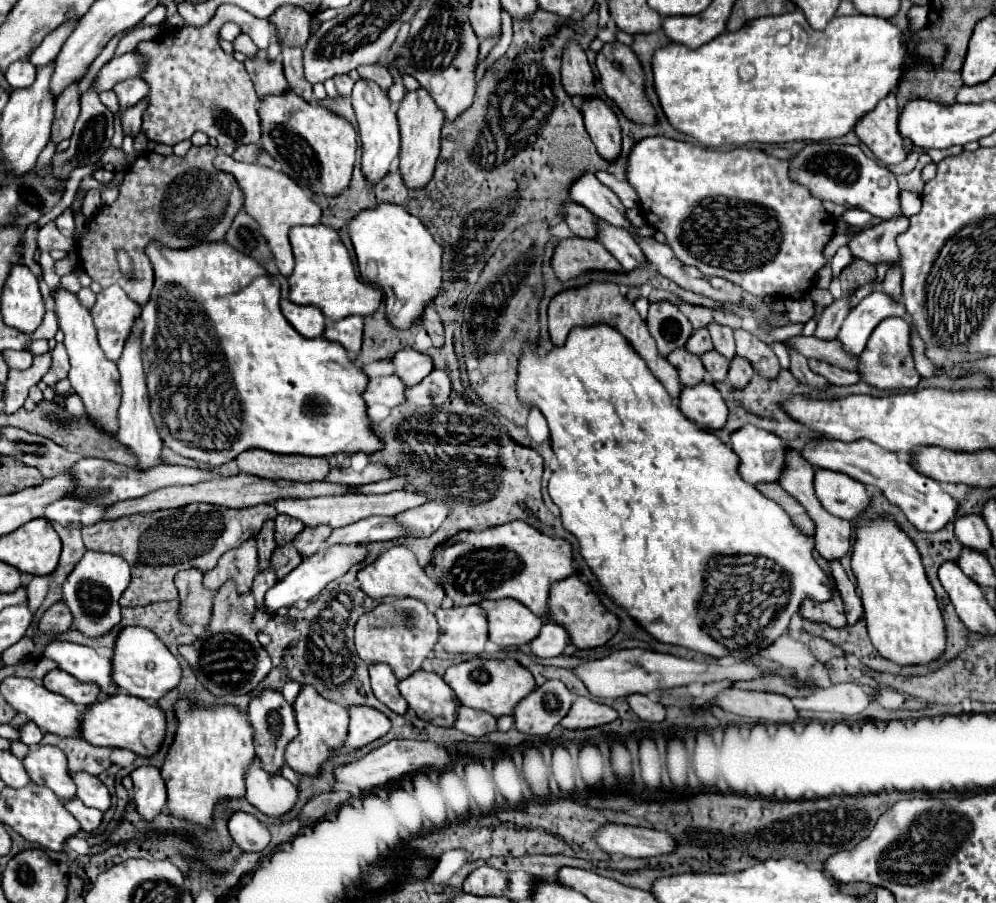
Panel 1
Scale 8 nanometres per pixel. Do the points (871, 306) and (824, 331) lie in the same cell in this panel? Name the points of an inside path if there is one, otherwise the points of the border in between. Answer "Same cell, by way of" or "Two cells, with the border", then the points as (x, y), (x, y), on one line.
Two cells, with the border (837, 338), (838, 333), (842, 328), (842, 323), (844, 322), (844, 319), (846, 319), (848, 313), (850, 313), (851, 310)

